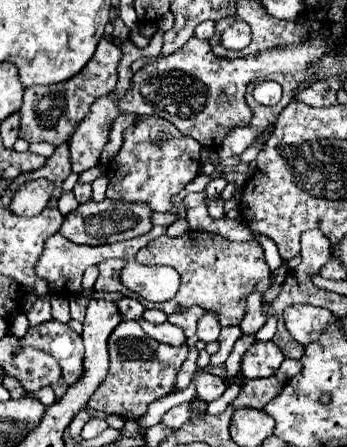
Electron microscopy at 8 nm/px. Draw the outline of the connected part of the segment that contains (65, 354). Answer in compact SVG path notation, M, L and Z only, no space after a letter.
M48 320L30 326L26 336L20 338L20 346L32 346L54 356L62 368L62 378L66 384L74 384L74 380L82 374L82 338L68 324Z

